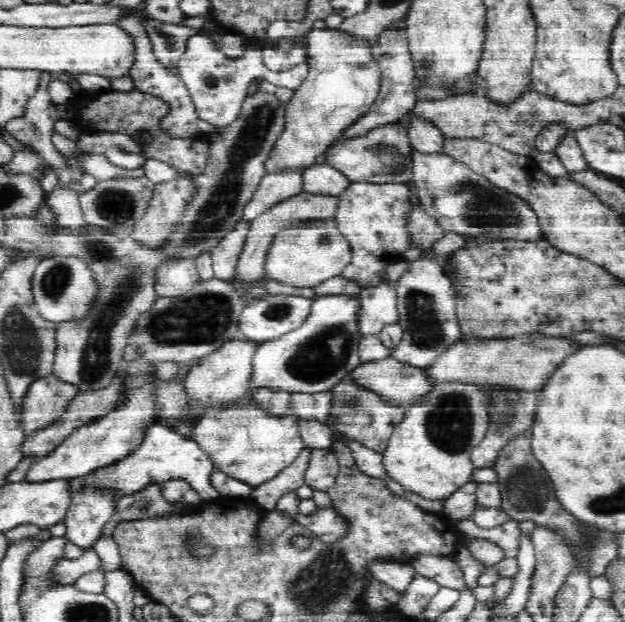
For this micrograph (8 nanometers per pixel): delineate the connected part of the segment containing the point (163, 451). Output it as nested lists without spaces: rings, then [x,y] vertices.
[[[160,423],[149,425],[149,431],[145,433],[144,443],[136,449],[133,455],[129,455],[125,460],[117,464],[100,468],[91,474],[69,479],[69,491],[107,491],[113,492],[113,496],[119,501],[124,495],[129,495],[134,491],[141,491],[141,488],[150,483],[164,484],[167,481],[183,480],[187,481],[203,501],[217,501],[220,499],[217,491],[211,482],[213,463],[209,454],[202,451],[195,441],[186,440],[174,433],[171,427],[163,426]]]

